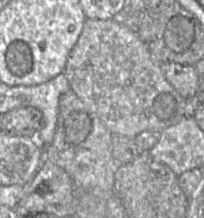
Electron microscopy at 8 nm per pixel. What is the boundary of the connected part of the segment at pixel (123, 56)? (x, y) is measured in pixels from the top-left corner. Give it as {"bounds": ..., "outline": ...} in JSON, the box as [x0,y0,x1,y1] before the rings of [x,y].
{"bounds":[63,18,185,138],"outline":[[[86,18],[81,34],[69,53],[63,73],[70,89],[90,107],[113,136],[135,138],[143,131],[161,132],[185,117],[185,99],[166,80],[160,66],[140,38],[117,18]]]}

